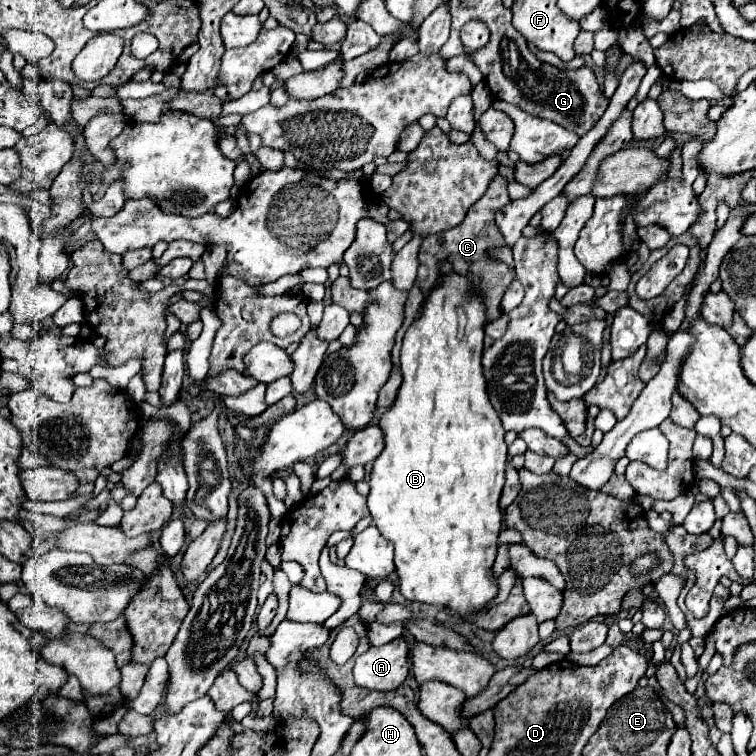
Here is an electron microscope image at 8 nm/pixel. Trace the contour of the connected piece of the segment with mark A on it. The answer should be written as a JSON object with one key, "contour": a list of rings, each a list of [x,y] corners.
{"contour":[[[397,637],[381,647],[369,647],[355,659],[355,683],[363,689],[391,691],[405,683],[409,675],[409,645]]]}

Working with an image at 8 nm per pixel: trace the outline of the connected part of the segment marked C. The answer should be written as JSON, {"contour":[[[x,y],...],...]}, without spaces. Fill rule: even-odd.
{"contour":[[[495,175],[493,181],[489,183],[485,195],[469,207],[465,219],[447,231],[441,231],[437,235],[427,235],[419,247],[419,275],[417,275],[417,283],[423,291],[423,295],[429,293],[429,289],[437,283],[439,279],[439,261],[447,259],[453,263],[453,269],[461,275],[469,275],[471,281],[477,285],[477,289],[485,295],[485,303],[487,303],[487,311],[489,311],[489,321],[493,321],[495,317],[501,315],[501,297],[505,293],[505,289],[509,287],[509,283],[515,279],[515,275],[507,269],[507,265],[499,259],[493,259],[489,255],[489,251],[505,245],[505,239],[495,223],[495,213],[499,209],[503,209],[511,197],[507,193],[507,177],[503,175]]]}

